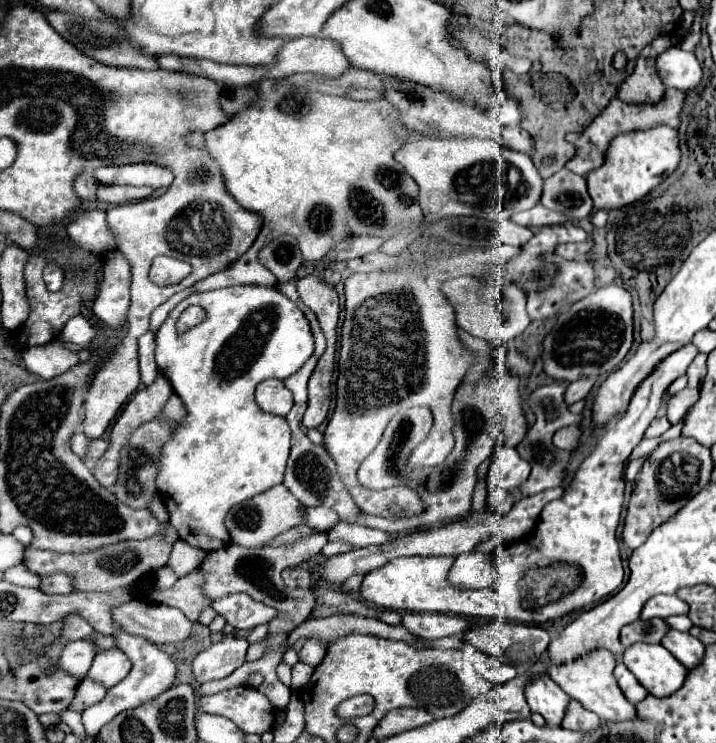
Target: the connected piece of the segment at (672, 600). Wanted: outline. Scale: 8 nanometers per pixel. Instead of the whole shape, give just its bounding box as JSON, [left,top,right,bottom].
[641,595,689,619]

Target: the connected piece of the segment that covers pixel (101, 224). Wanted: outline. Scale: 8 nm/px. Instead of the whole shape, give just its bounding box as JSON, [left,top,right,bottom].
[67,211,115,255]

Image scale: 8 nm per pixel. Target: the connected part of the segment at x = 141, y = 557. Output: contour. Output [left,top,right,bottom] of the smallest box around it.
[25,536,171,591]

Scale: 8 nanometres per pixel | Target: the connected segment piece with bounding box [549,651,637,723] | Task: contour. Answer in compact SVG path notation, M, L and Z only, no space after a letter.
M593 651L593 655L585 655L585 659L579 659L577 663L567 663L565 667L553 667L549 671L551 679L573 699L577 699L587 711L593 711L599 719L607 723L615 721L633 721L637 719L637 709L633 703L629 703L613 677L613 669L617 665L617 659L609 655L609 651Z

